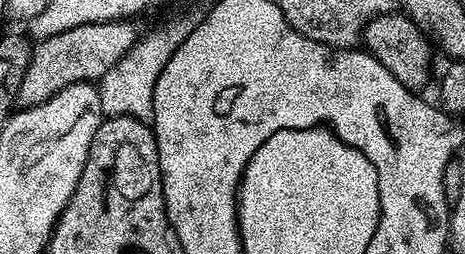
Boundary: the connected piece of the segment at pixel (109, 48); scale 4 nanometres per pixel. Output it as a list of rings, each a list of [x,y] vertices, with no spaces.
[[[114,19],[109,23],[86,23],[85,25],[77,25],[73,29],[65,29],[56,35],[40,38],[32,48],[31,64],[21,81],[21,89],[17,100],[18,106],[20,108],[36,107],[45,101],[49,101],[70,83],[103,79],[105,73],[109,73],[109,69],[113,69],[117,65],[117,61],[121,61],[121,57],[125,57],[125,53],[129,53],[129,49],[139,42],[141,31],[138,31],[133,24],[134,22],[131,19]]]

